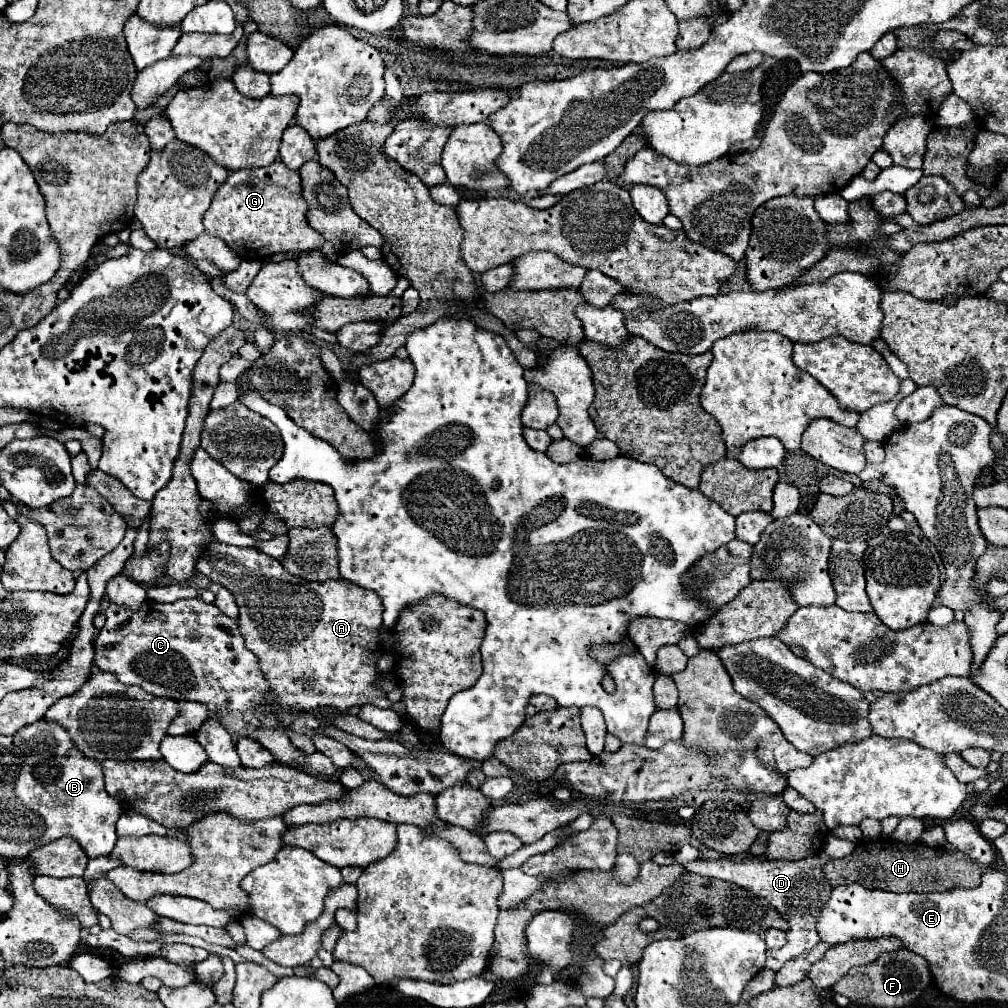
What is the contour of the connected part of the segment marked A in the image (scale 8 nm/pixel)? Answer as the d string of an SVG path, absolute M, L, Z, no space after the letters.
M209 542L201 560L197 562L197 570L219 582L235 596L239 604L239 630L245 638L245 646L255 652L261 662L261 670L271 684L275 694L275 702L279 706L287 706L287 710L305 710L311 712L315 708L335 708L347 710L355 704L375 704L381 708L389 708L391 702L387 696L375 688L375 680L379 672L375 664L381 656L381 644L377 640L377 628L381 626L383 604L377 594L371 590L363 590L347 580L327 580L325 584L307 582L289 574L283 564L257 548L235 548L223 542Z

